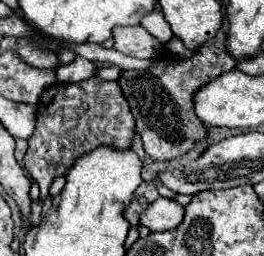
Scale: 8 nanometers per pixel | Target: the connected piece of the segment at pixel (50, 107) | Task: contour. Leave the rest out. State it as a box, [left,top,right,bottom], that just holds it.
[25,76,135,196]

